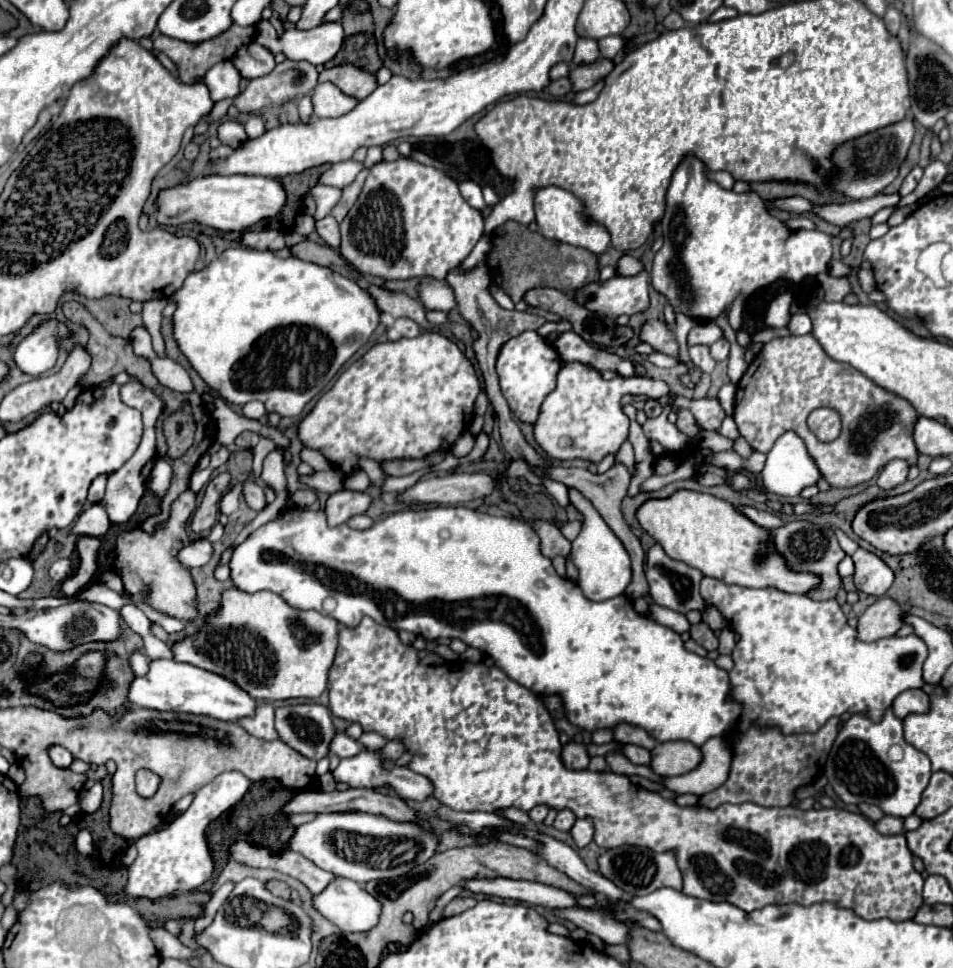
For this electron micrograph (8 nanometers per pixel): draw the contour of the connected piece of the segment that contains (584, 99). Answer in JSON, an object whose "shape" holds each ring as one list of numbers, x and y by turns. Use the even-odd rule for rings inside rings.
{"shape":[[599,81,595,87,591,87,591,89,587,89,587,91,577,93,577,95,575,95,575,99,573,99,573,105,575,105,575,103,577,103,577,105,585,105,585,103,595,101,601,89,603,89,603,81]]}

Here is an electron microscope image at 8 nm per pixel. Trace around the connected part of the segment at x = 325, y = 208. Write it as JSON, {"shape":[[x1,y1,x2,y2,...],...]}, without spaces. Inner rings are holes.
{"shape":[[321,183,315,185,309,193,315,197,315,201,319,205,319,219,327,217,331,213,331,209,339,203,339,197,341,197,341,189,327,187,327,185,321,185]]}

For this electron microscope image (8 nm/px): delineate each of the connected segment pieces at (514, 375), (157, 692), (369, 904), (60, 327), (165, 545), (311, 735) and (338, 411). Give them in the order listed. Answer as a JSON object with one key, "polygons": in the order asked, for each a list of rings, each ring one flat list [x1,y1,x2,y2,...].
{"polygons":[[[523,331,519,337,511,337,511,341,503,343,497,357,497,375,499,385,503,391,503,397,507,399,513,415,529,425,535,425,539,417,541,403,545,401,547,393,555,391,555,377,561,369,563,361,557,353,557,349,547,343,545,337,541,337,537,331]],[[173,659,151,661,149,673,145,677,133,679,129,689,129,701,133,701,137,707,147,707,155,711,193,713,215,717,221,721,239,721,243,717,253,717,257,709,257,701,239,685,235,685,235,681]],[[337,879,323,893,315,895,315,909,319,909,329,921,333,921,345,933,365,933,379,923,381,905,379,899,371,897,371,893,363,891,355,881]],[[47,321,35,329,29,337,25,337,15,349,15,363,23,373,39,377,47,373,57,363,57,335,65,337,67,329,63,323]],[[189,489,173,503,171,519,167,523,163,523,161,527,157,527,155,533,149,535,141,529,135,529,135,531,121,533,117,537,115,567,117,567,117,575,123,579,125,591,131,595,137,595,143,589,149,589,151,595,145,601,151,607,155,607,157,611,161,611,169,617,177,617,181,621,191,621,197,617,195,581,193,581,189,569,177,559,177,553,185,547,185,541,187,541,187,545,191,543,185,527,193,515,193,511,195,511,195,493]],[[317,703,275,709,275,729,281,741,313,761,329,755,331,737,335,737,331,711]],[[423,333,419,337,399,339,395,343,391,343,391,341,377,343,359,361,355,361,345,373,341,373,341,377,335,381,335,385,317,401,313,411,299,425,299,439,303,441,305,447,321,451,335,467,341,467,341,471,345,475,349,475,349,473,353,473,357,469,357,457,369,457,369,459,375,459,379,463,385,461,385,459,419,459,419,457,427,457,427,455,435,453,437,449,449,449,449,437,457,439,467,429,469,419,473,417,473,403,475,403,475,397,479,395,479,391,481,391,479,389,479,379,475,375,475,369,473,369,471,361,459,351,459,347,453,341,449,341,441,333]]]}

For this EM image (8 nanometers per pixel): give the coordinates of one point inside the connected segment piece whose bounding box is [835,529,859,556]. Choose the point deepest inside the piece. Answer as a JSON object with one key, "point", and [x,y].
{"point":[848,545]}

